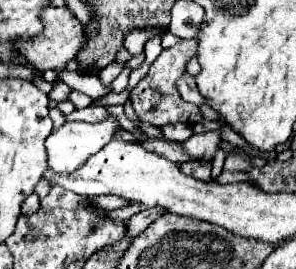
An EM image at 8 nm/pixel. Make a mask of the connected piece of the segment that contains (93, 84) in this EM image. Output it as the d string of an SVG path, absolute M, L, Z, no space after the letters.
M64 69L59 72L59 75L63 77L63 82L69 85L71 89L86 94L92 100L112 91L111 86L103 85L99 77L94 74L87 74L83 71L67 71Z

